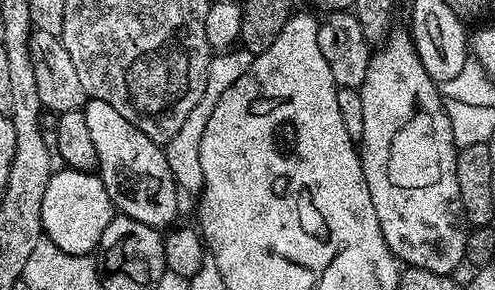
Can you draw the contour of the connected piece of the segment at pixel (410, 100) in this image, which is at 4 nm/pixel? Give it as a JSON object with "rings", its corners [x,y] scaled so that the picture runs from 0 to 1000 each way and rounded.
{"rings":[[[794,100],[774,155],[758,176],[756,207],[745,221],[737,283],[725,314],[735,445],[723,483],[727,562],[780,841],[818,921],[842,917],[887,945],[913,945],[919,917],[937,903],[941,803],[939,769],[925,759],[925,507],[911,466],[909,414],[897,383],[897,338],[889,328],[885,290],[867,262],[861,234],[853,234],[832,121],[822,100]]]}

